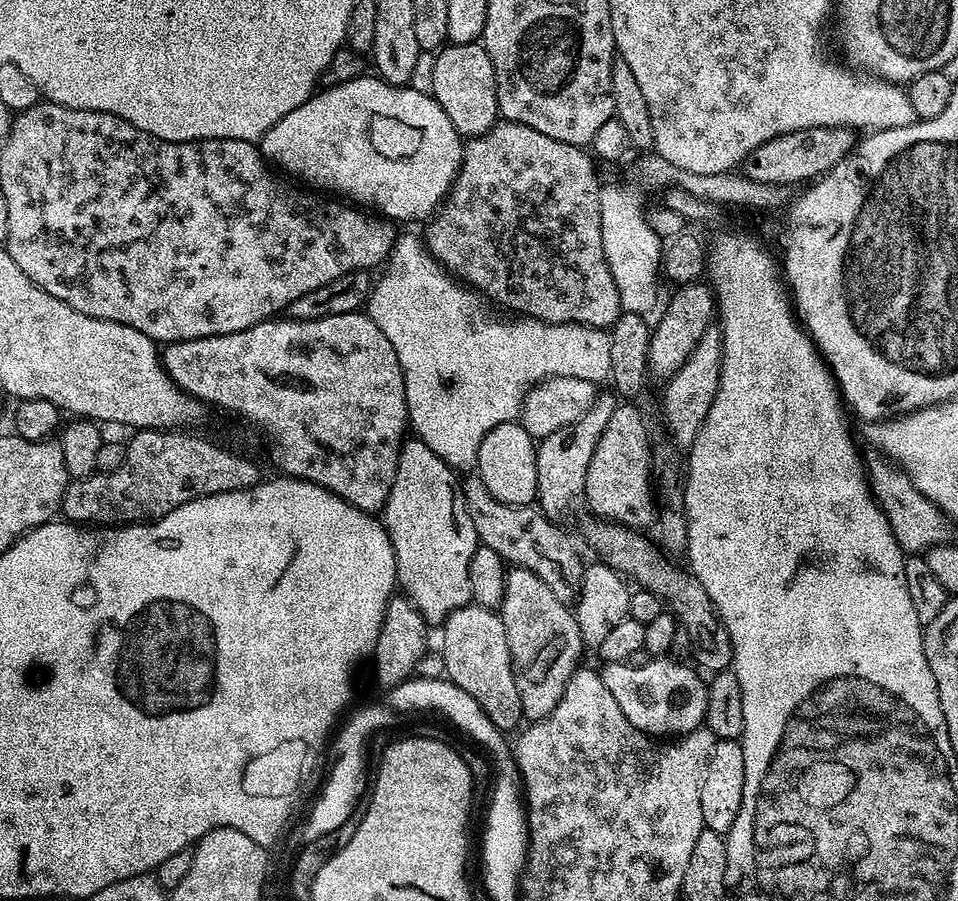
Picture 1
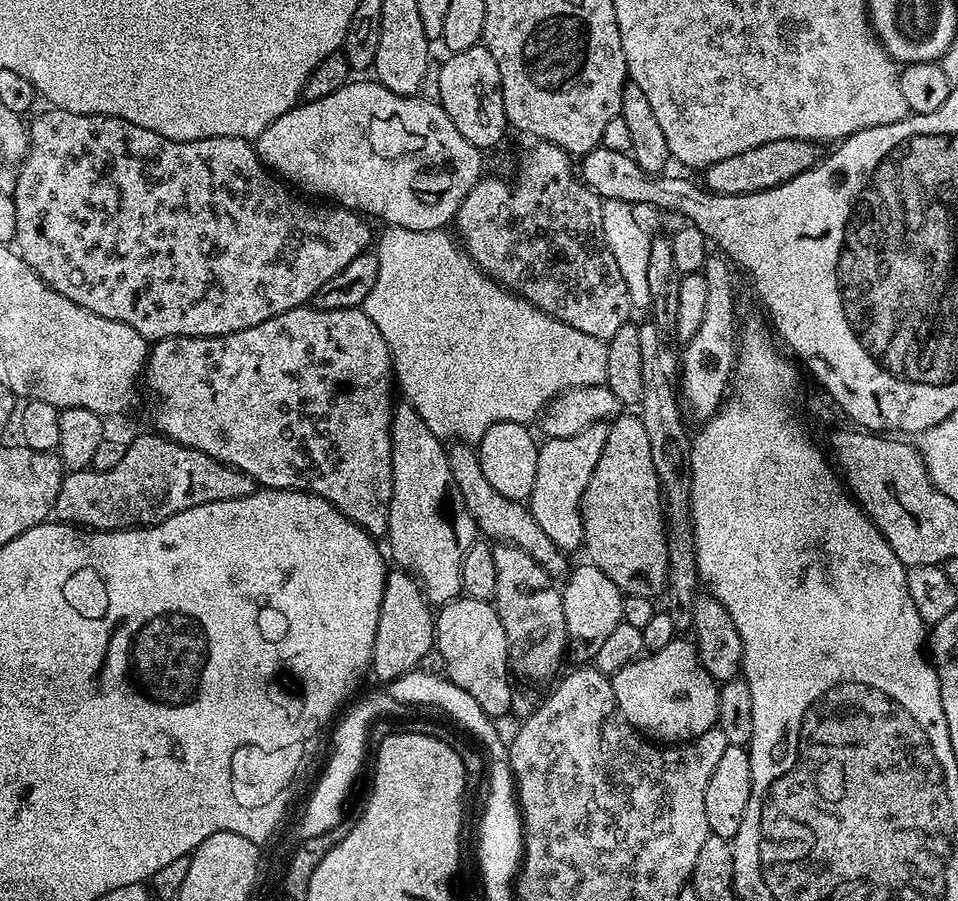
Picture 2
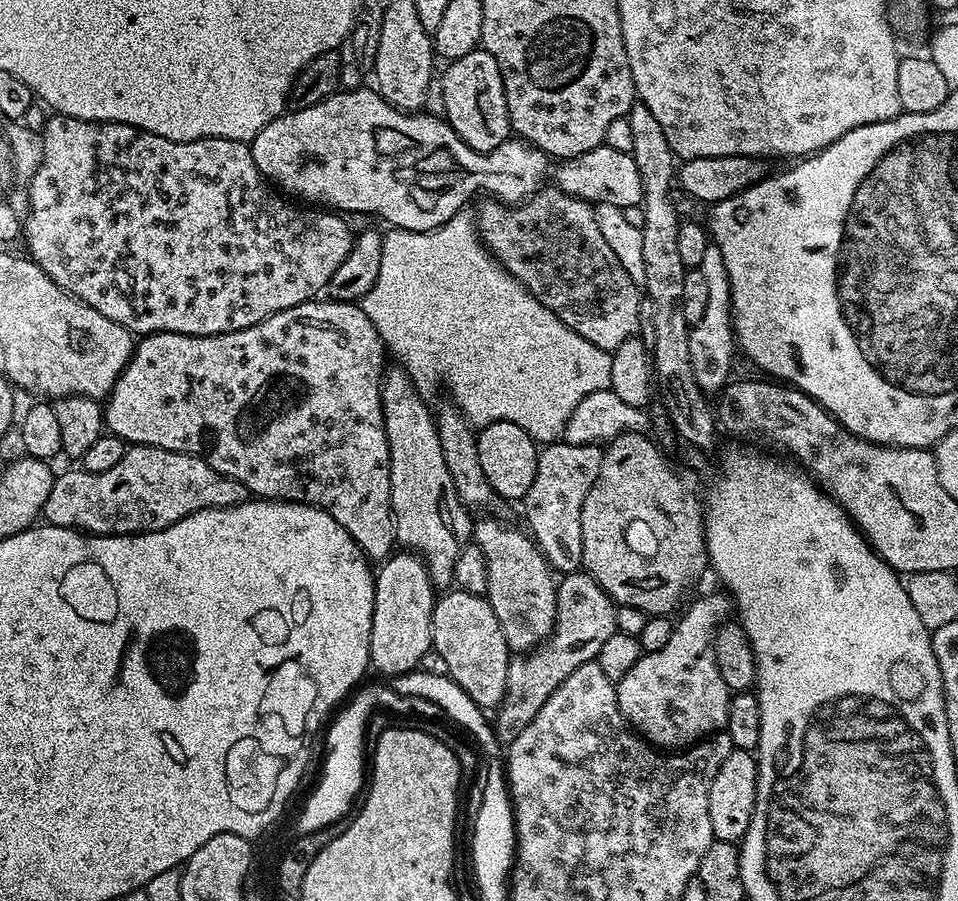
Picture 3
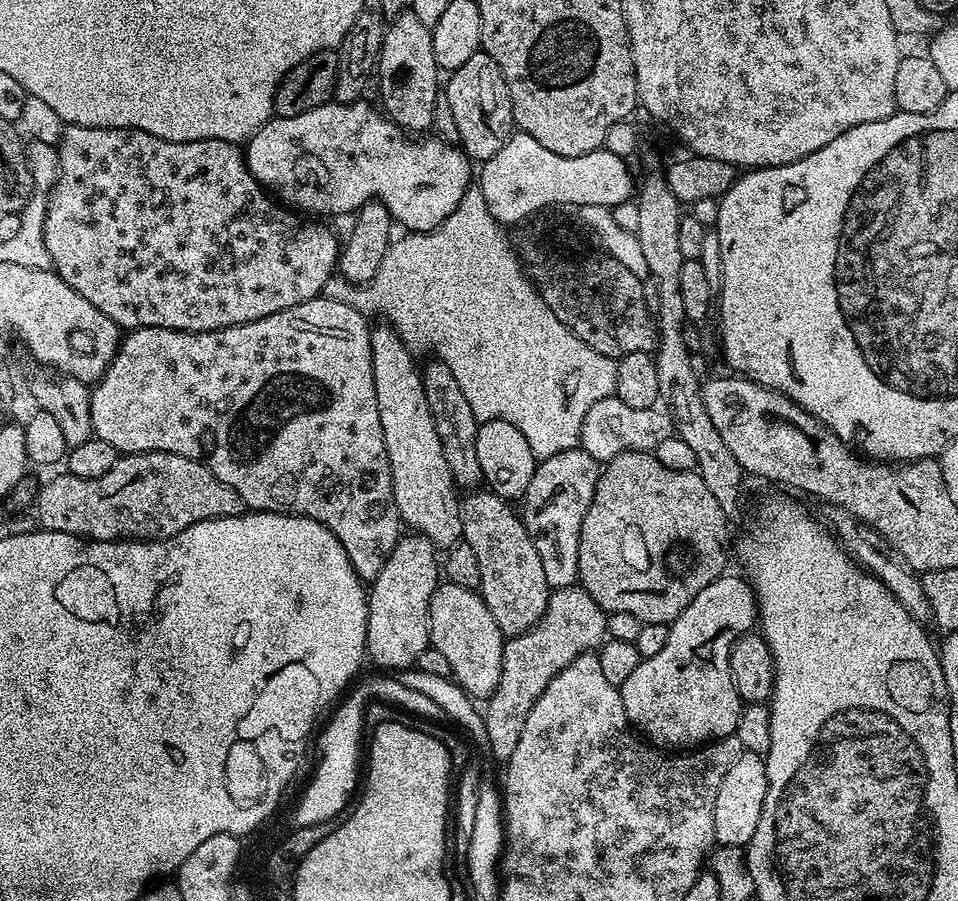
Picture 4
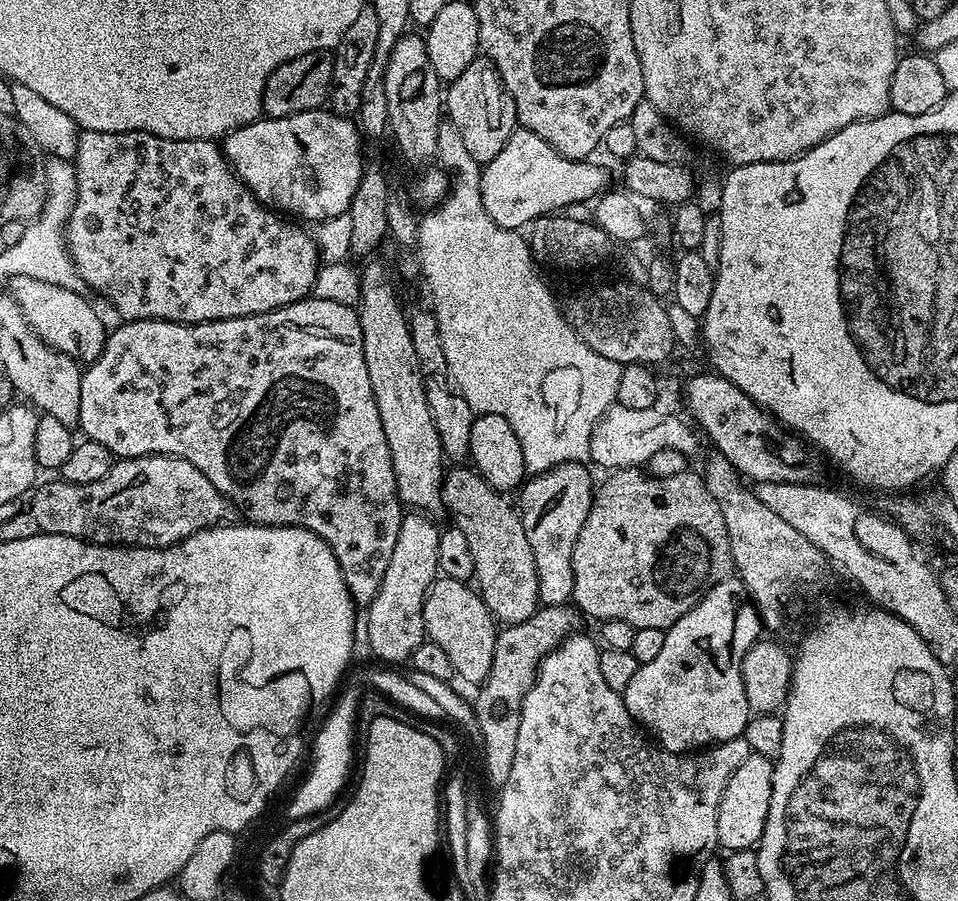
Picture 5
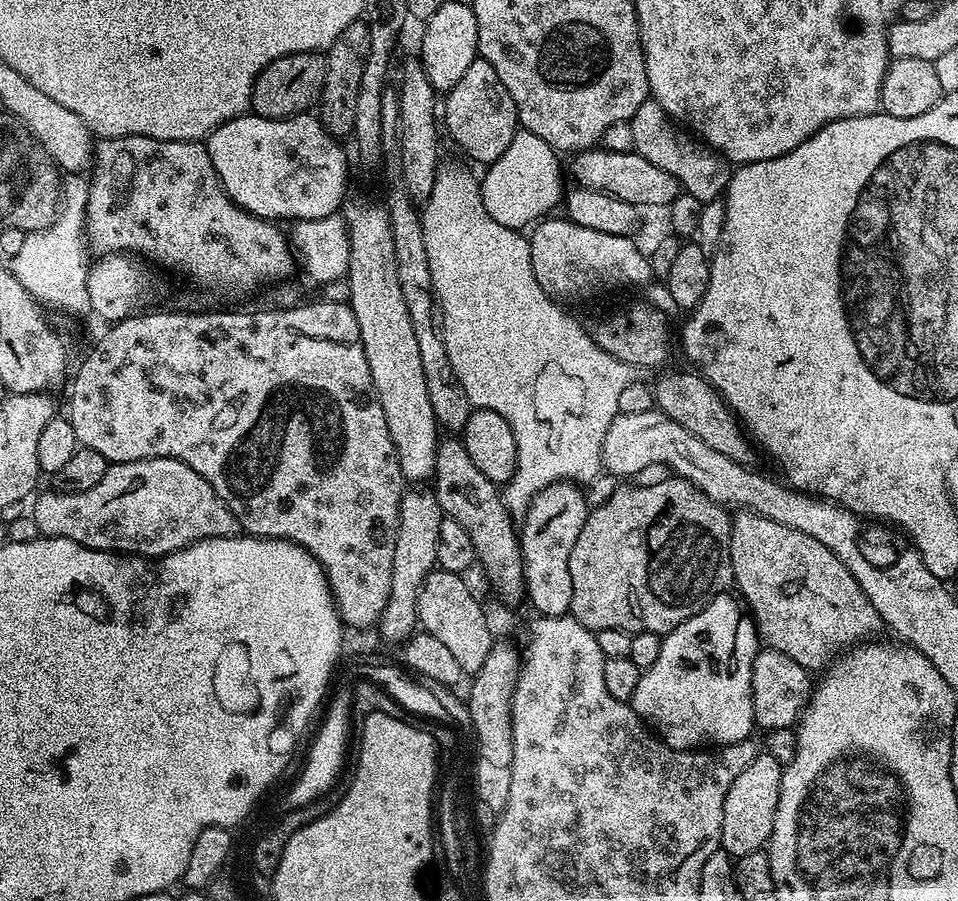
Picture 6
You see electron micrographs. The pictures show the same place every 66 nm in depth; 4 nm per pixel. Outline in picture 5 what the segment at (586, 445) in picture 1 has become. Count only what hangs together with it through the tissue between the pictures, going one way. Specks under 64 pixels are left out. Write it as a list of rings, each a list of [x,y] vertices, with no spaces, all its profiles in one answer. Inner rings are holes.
[[[578,460],[559,464],[545,472],[535,473],[518,492],[522,530],[526,530],[530,550],[534,550],[538,594],[544,606],[568,604],[572,598],[574,542],[578,542],[578,530],[582,530],[582,522],[586,522],[586,514],[590,514],[590,506],[594,503],[594,483],[587,467],[587,463]]]

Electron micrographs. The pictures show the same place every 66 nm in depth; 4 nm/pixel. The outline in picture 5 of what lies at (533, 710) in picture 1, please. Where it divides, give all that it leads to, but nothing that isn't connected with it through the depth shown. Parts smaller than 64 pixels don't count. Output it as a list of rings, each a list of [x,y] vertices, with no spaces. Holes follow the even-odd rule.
[[[471,466],[449,467],[444,473],[440,497],[443,507],[452,511],[451,523],[466,534],[474,558],[474,584],[493,617],[504,626],[526,622],[541,607],[538,570],[534,566],[534,550],[530,550],[513,501],[511,504],[507,495],[491,488]]]

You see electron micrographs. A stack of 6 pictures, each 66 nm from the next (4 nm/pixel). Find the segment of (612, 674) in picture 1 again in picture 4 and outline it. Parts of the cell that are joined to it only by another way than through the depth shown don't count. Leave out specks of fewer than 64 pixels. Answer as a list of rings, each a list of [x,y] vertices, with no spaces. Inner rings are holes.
[[[723,575],[714,582],[710,582],[710,586],[706,586],[706,590],[702,590],[698,594],[698,598],[694,598],[694,602],[690,602],[690,606],[686,606],[686,610],[682,610],[682,614],[678,614],[678,618],[668,625],[666,646],[662,646],[662,651],[660,651],[659,654],[654,654],[654,658],[641,659],[638,670],[634,670],[634,674],[630,674],[630,678],[626,678],[626,682],[619,685],[622,706],[628,715],[628,723],[632,725],[637,733],[647,737],[653,745],[663,746],[668,750],[688,750],[693,746],[703,746],[713,740],[720,740],[724,736],[731,736],[736,731],[742,701],[732,681],[732,675],[730,674],[730,654],[732,653],[732,647],[736,639],[740,636],[744,636],[747,632],[753,631],[753,629],[757,627],[758,609],[756,606],[756,594],[753,592],[752,586],[748,583],[747,579],[728,579],[729,577],[727,575]]]

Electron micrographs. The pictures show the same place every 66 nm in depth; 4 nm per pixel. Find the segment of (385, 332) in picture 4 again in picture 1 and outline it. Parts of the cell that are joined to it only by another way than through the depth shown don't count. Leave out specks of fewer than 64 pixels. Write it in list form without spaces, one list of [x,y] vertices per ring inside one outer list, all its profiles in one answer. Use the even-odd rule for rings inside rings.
[[[415,438],[405,439],[400,446],[400,457],[398,458],[398,470],[394,474],[394,486],[388,495],[388,501],[384,503],[382,509],[382,523],[388,530],[388,537],[392,543],[394,550],[394,558],[396,559],[396,578],[399,587],[402,589],[403,595],[407,596],[416,609],[422,614],[422,618],[430,626],[443,625],[444,619],[451,612],[458,610],[462,606],[473,603],[472,591],[470,590],[470,558],[474,558],[474,550],[478,546],[476,531],[474,530],[474,522],[470,522],[470,514],[468,507],[464,501],[461,481],[456,480],[457,473],[442,458],[438,458],[438,454],[434,454],[434,450],[430,450],[430,446],[426,442]]]

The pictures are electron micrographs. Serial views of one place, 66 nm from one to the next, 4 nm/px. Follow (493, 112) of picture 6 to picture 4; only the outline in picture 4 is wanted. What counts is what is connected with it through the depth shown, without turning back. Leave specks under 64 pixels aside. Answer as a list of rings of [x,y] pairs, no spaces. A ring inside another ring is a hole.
[[[481,50],[464,65],[458,66],[458,70],[454,70],[447,79],[446,93],[450,110],[454,113],[459,147],[472,162],[494,158],[494,154],[506,146],[514,131],[510,94],[506,90],[502,70],[498,70],[498,62]]]

